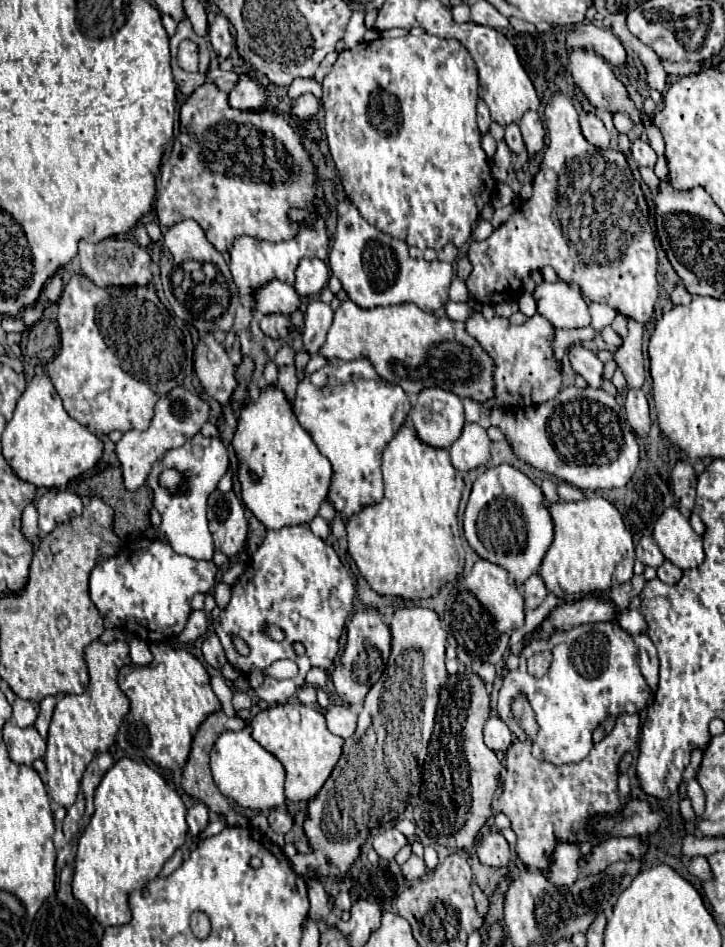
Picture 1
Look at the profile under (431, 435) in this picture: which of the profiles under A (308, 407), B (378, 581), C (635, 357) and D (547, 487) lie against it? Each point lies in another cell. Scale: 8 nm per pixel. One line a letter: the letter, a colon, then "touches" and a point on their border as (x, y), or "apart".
A: touches (410, 411)
B: touches (421, 439)
C: apart
D: apart

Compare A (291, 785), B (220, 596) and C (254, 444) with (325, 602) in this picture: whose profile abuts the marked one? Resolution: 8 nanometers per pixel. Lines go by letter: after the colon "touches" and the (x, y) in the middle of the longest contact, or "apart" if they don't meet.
A: touches (278, 703)
B: touches (230, 598)
C: touches (288, 525)

